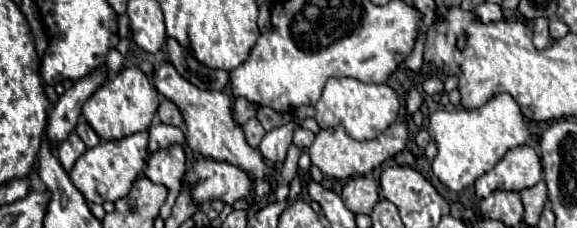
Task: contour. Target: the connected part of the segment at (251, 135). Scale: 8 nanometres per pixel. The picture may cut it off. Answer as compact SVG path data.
M254 117L254 119L250 119L248 123L244 123L242 125L242 129L244 129L244 137L246 137L246 141L248 141L248 145L252 145L254 149L260 145L260 141L262 141L262 137L264 137L264 127L260 125L260 121Z

